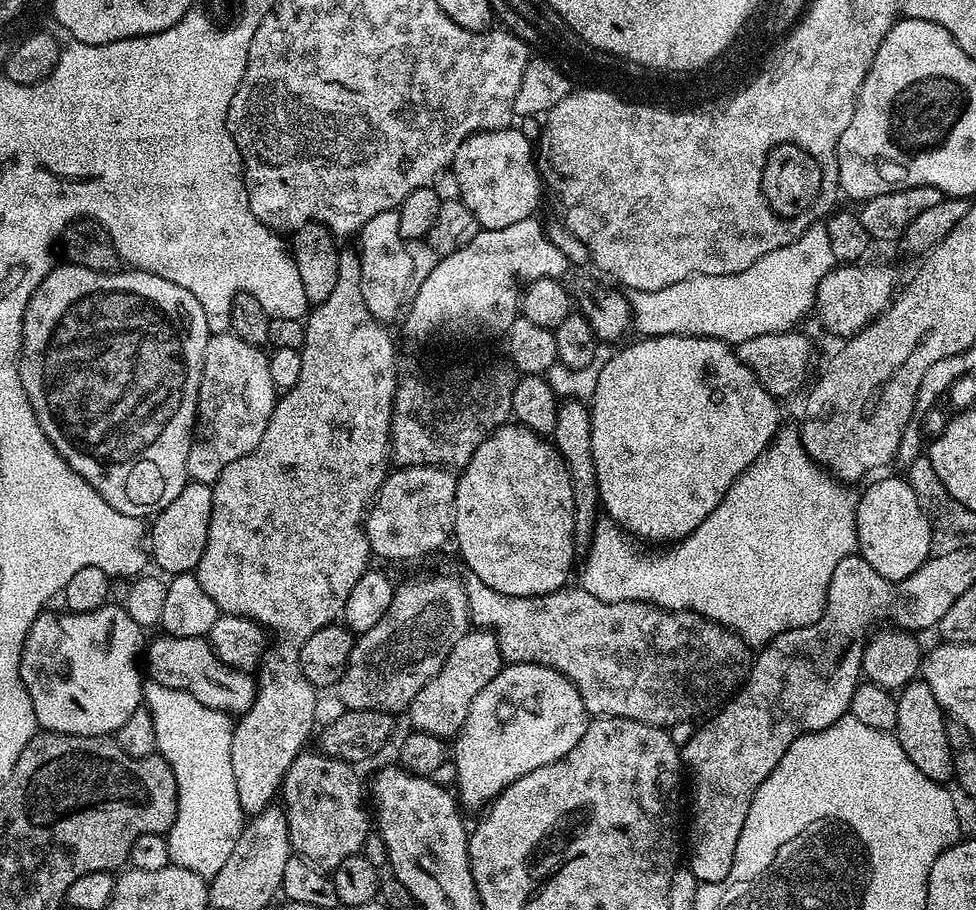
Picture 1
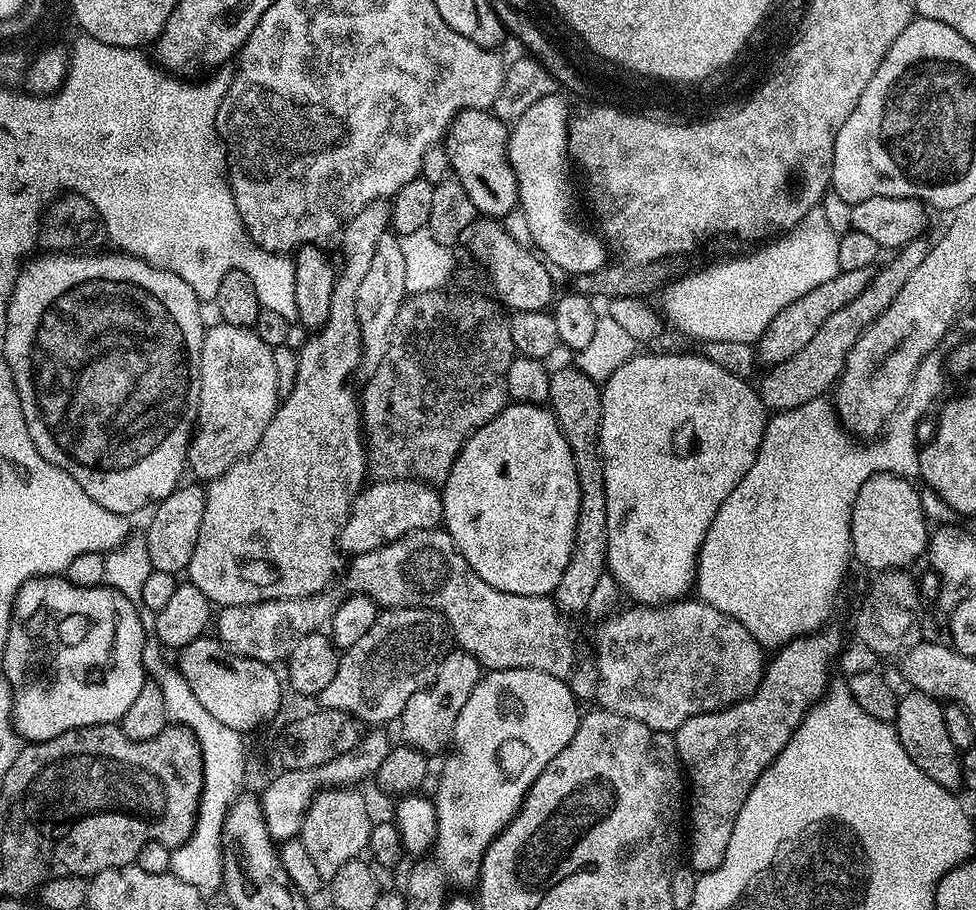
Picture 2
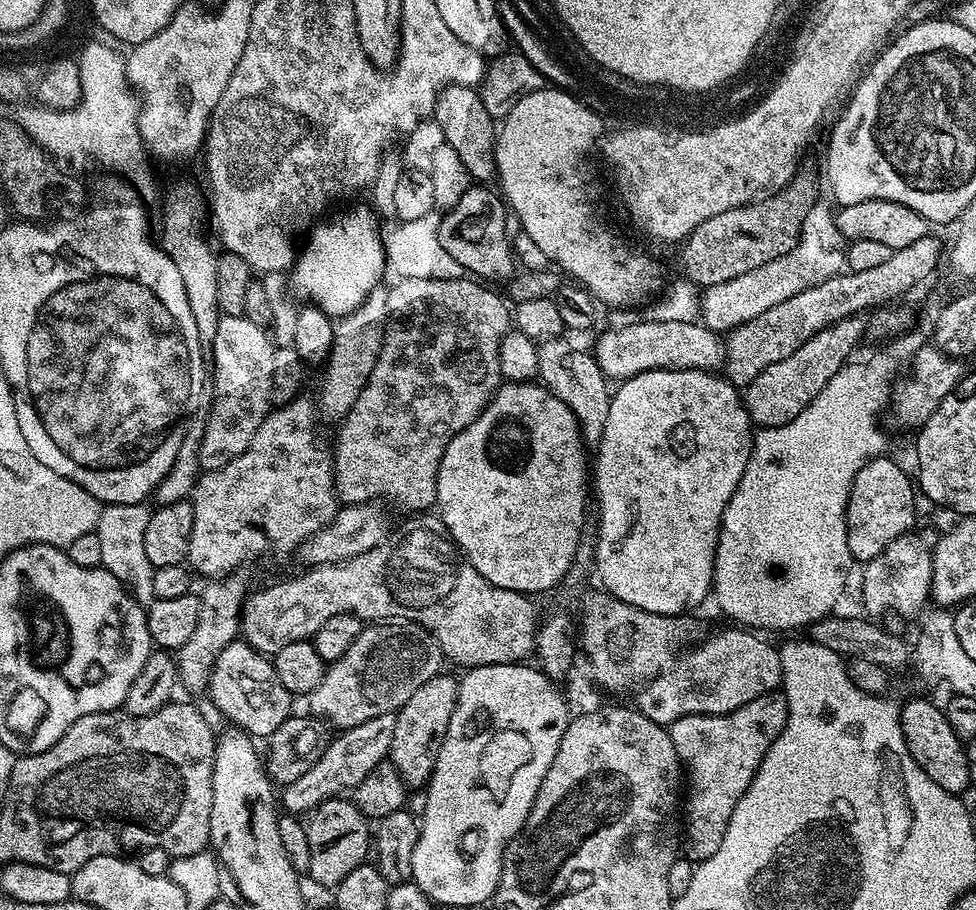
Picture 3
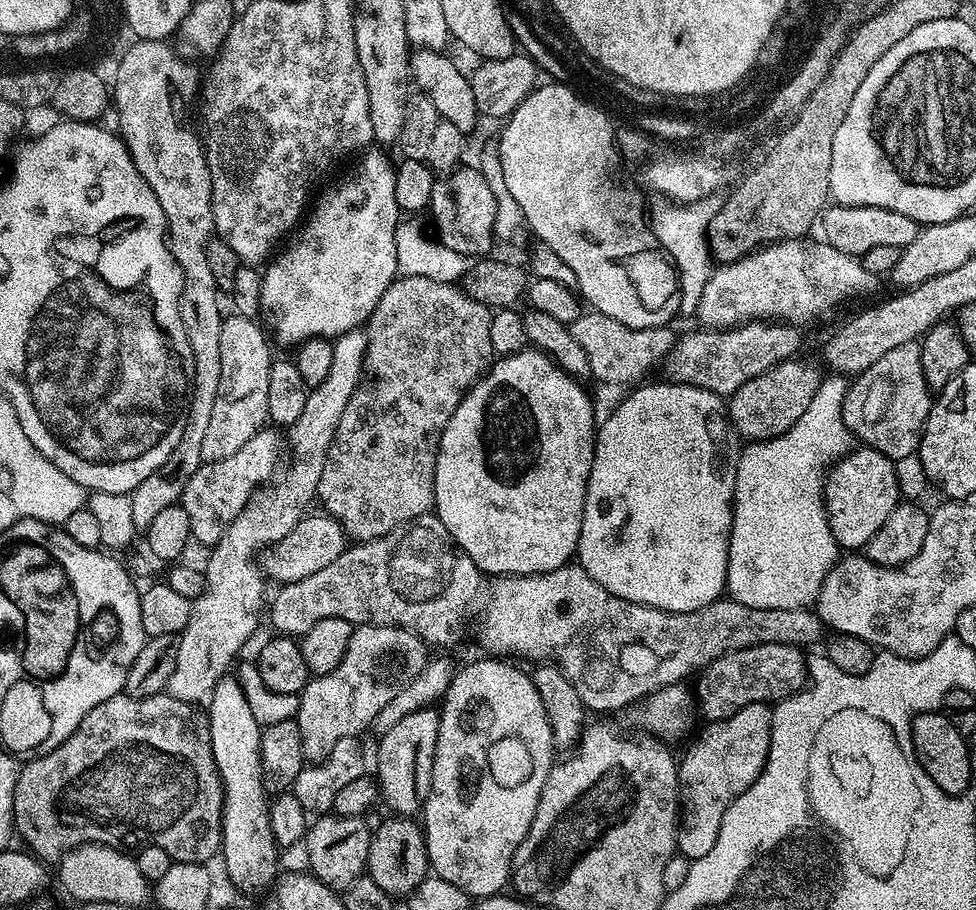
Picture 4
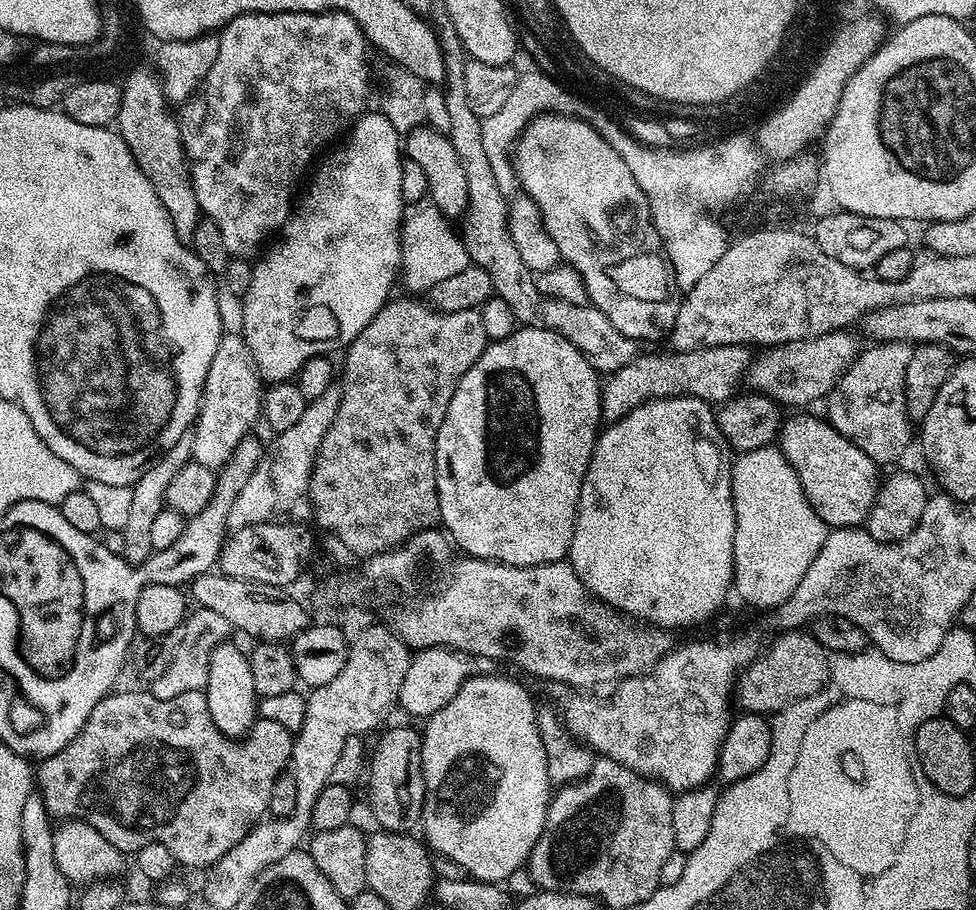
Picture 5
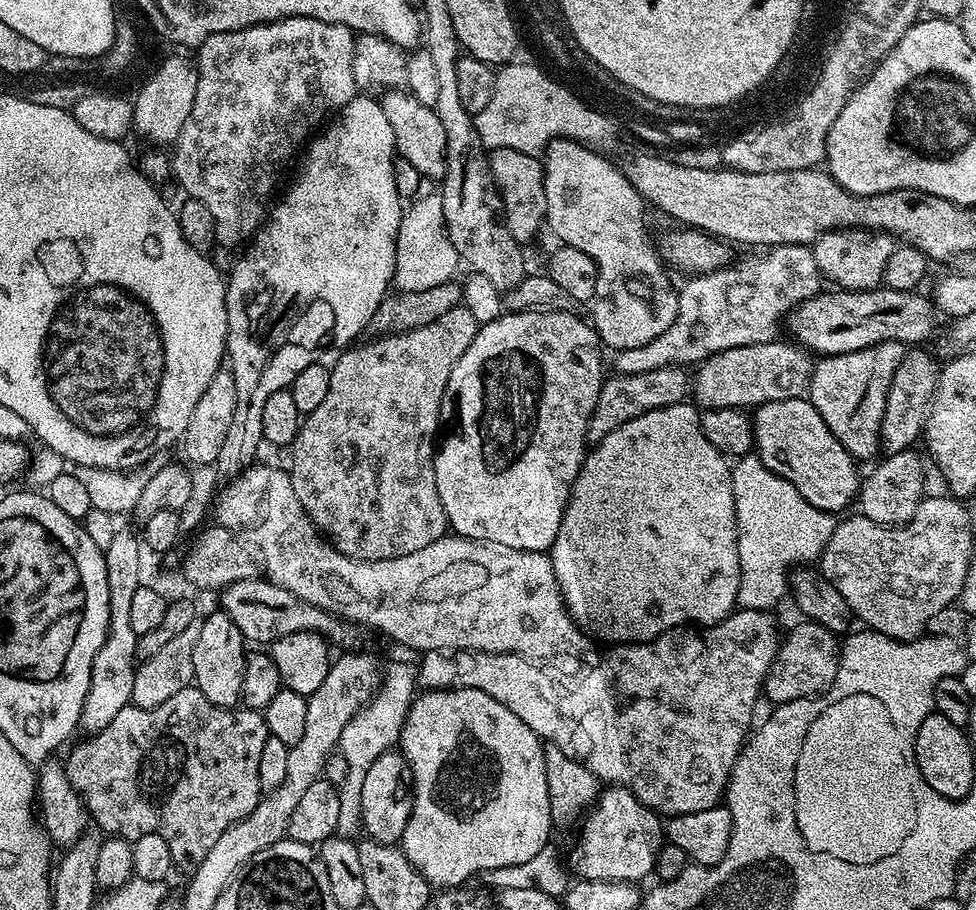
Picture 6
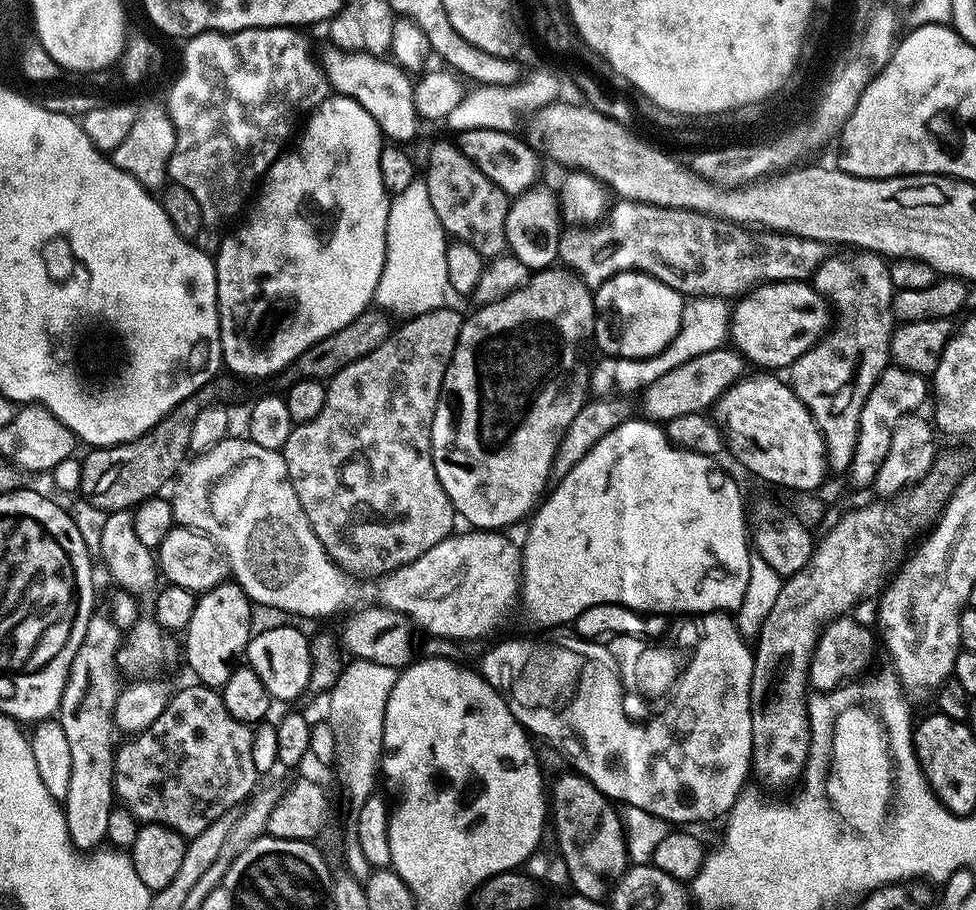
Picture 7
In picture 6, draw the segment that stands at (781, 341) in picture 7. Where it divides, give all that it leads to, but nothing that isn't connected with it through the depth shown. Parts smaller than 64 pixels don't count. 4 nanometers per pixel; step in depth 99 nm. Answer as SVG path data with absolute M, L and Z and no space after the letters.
M883 286L865 292L831 291L821 291L820 295L802 301L787 317L791 339L809 353L821 357L850 354L886 340L897 340L905 346L920 346L931 341L937 331L938 313L931 299L927 295L920 296L919 291L903 292Z

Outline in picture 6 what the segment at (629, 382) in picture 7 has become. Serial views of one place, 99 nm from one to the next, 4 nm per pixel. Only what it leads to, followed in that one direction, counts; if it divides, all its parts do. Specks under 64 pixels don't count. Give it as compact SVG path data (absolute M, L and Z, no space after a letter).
M778 244L767 249L765 256L756 256L753 260L733 263L717 272L705 272L691 277L692 280L678 292L678 314L674 322L658 338L646 342L646 346L622 348L615 353L616 368L619 374L642 374L659 368L699 365L731 347L750 346L756 343L770 343L777 339L780 324L804 300L820 295L822 277L812 257L811 247L803 244Z

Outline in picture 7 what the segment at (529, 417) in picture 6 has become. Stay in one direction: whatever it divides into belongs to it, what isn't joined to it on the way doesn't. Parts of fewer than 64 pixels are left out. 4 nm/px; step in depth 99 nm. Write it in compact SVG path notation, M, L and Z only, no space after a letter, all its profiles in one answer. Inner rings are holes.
M525 284L518 292L511 292L506 298L502 298L493 304L485 304L477 307L476 313L465 319L460 337L456 343L456 349L452 355L451 362L448 363L448 369L444 375L444 388L450 388L454 394L460 396L468 396L468 388L470 382L458 382L458 380L472 380L472 388L476 388L476 448L480 448L480 452L484 452L484 460L482 466L484 468L474 468L474 466L466 466L466 468L458 468L458 466L440 466L438 471L438 482L442 482L442 490L446 490L446 494L450 498L450 502L456 507L459 519L461 521L469 520L471 527L476 530L508 530L511 524L516 524L519 520L527 521L529 517L535 513L538 505L541 503L542 497L549 491L550 480L548 478L553 475L552 463L556 460L556 455L560 449L562 438L566 434L566 430L570 430L570 422L574 422L574 418L578 418L578 410L582 410L582 406L586 403L586 396L580 392L588 392L592 383L592 369L590 360L584 357L584 340L588 341L593 337L595 327L595 307L594 302L586 302L586 300L574 300L576 306L570 306L574 310L568 312L564 310L564 300L558 300L556 304L562 304L562 310L558 314L558 319L550 316L550 290L530 290L530 286ZM564 324L572 324L572 328L576 332L568 332L563 326ZM470 348L472 348L472 358L470 358ZM472 360L472 362L470 362ZM472 370L472 374L470 374ZM549 400L549 401L548 401ZM536 408L536 412L534 412ZM532 414L532 420L528 420ZM528 422L528 432L520 432L520 428Z

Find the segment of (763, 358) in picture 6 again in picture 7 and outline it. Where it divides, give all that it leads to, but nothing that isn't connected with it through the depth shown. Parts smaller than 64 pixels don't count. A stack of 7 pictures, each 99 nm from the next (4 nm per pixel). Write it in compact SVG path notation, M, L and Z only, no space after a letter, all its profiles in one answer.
M728 346L715 348L682 363L644 390L645 417L655 423L666 424L669 420L682 417L684 414L707 411L725 391L743 379L744 366L745 358L737 349Z

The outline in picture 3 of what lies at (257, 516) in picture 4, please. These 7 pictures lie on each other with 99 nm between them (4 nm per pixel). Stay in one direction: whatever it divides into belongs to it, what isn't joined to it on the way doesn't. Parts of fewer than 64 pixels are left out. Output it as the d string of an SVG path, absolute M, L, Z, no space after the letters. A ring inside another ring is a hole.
M378 286L358 306L358 310L349 316L341 316L334 323L334 342L332 353L327 358L326 367L323 369L324 382L320 386L320 400L318 399L318 412L333 422L344 419L344 415L358 402L358 394L366 386L370 374L374 370L374 362L378 362L378 354L382 350L384 331L390 323L390 305L388 303L389 289ZM328 368L328 369L327 369ZM229 574L223 578L213 579L199 593L200 609L198 610L198 626L194 635L186 641L186 646L178 649L178 680L181 685L200 694L208 687L208 679L212 673L214 662L232 640L240 636L240 613L243 609L250 587L240 574Z

